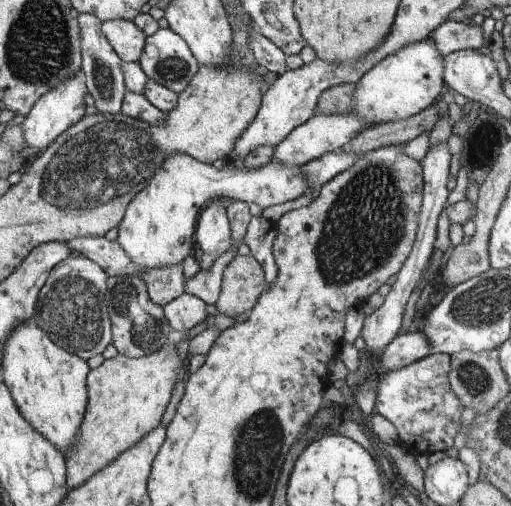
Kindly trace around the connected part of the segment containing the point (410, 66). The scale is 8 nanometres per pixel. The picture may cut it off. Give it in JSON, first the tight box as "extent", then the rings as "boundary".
{"extent":[352,36,444,127],"boundary":[[[430,36],[422,42],[408,44],[400,48],[396,54],[391,54],[378,62],[363,77],[360,77],[356,82],[356,90],[352,94],[352,114],[364,118],[370,127],[410,118],[438,100],[444,88],[442,72],[444,72],[444,57],[434,46]]]}

